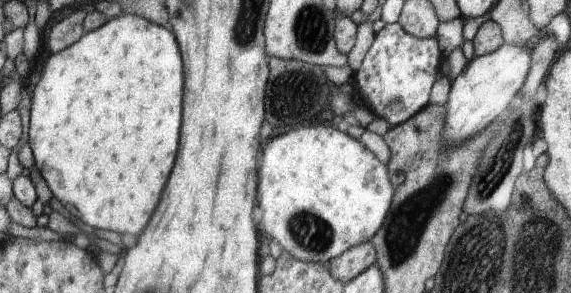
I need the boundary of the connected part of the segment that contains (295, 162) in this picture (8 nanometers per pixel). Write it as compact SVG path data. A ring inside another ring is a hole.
M302 127L272 139L258 171L258 205L264 209L260 229L274 237L288 253L303 262L326 264L347 249L372 242L392 207L394 185L383 164L360 140L332 127Z

